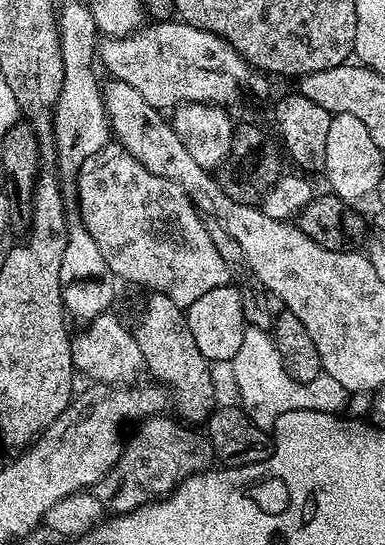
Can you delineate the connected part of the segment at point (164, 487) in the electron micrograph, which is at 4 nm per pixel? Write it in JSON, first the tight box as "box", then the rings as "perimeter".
{"box":[93,414,213,513],"perimeter":[[[166,414],[152,415],[142,420],[135,432],[126,436],[123,453],[105,477],[96,481],[93,493],[104,509],[111,513],[126,513],[154,503],[171,494],[183,480],[208,470],[213,463],[211,444],[194,426],[178,418],[166,419]]]}

